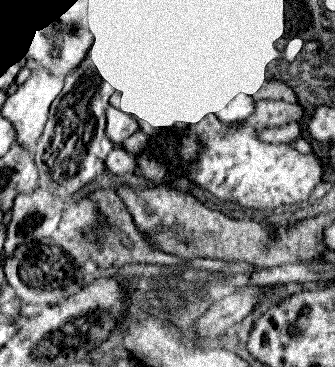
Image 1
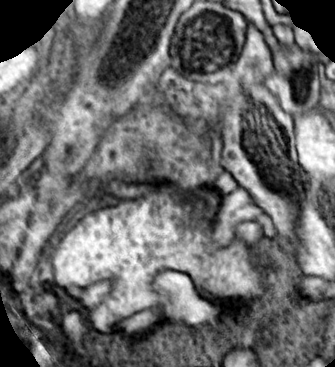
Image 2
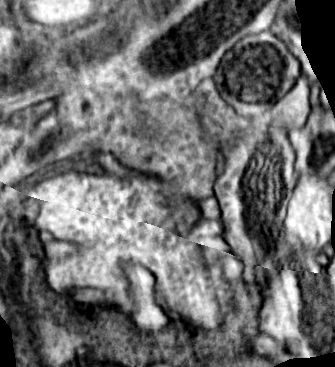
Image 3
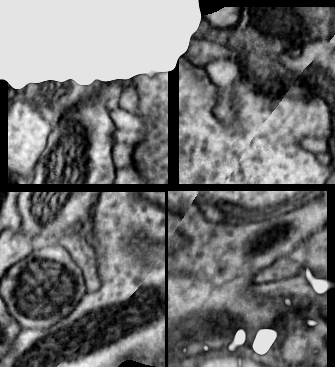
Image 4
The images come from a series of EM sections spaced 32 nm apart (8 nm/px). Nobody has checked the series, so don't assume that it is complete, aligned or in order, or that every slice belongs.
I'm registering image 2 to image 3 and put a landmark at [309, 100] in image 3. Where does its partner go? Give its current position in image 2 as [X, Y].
[266, 43]

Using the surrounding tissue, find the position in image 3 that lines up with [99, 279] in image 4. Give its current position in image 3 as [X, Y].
[201, 91]

